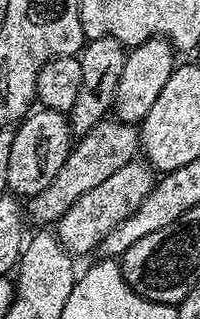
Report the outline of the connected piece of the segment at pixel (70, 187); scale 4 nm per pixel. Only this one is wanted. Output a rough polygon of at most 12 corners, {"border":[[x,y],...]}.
{"border":[[97,122],[25,216],[54,225],[81,194],[140,155],[139,128]]}

